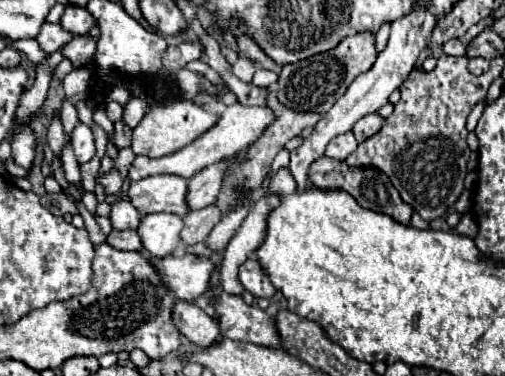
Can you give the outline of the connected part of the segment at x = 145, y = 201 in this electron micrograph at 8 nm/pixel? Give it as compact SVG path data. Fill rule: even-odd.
M154 174L140 182L134 182L128 190L128 198L140 214L170 212L184 218L190 208L186 202L188 180L176 174Z

